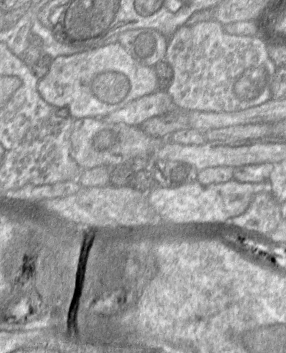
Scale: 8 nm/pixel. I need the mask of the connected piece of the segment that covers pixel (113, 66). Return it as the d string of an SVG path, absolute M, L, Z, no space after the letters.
M115 42L70 56L52 59L48 73L39 79L38 92L48 104L66 109L73 119L103 118L159 89L154 67L140 64Z

